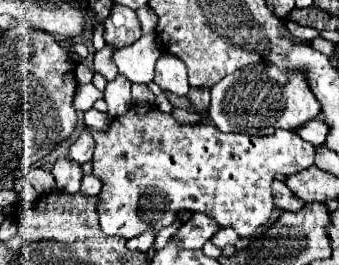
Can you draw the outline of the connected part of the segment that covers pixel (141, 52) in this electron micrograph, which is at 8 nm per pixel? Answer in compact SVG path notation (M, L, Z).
M142 36L136 44L118 50L114 54L114 64L130 66L130 70L138 74L138 82L152 82L154 66L160 54L162 46L158 44L158 36Z

